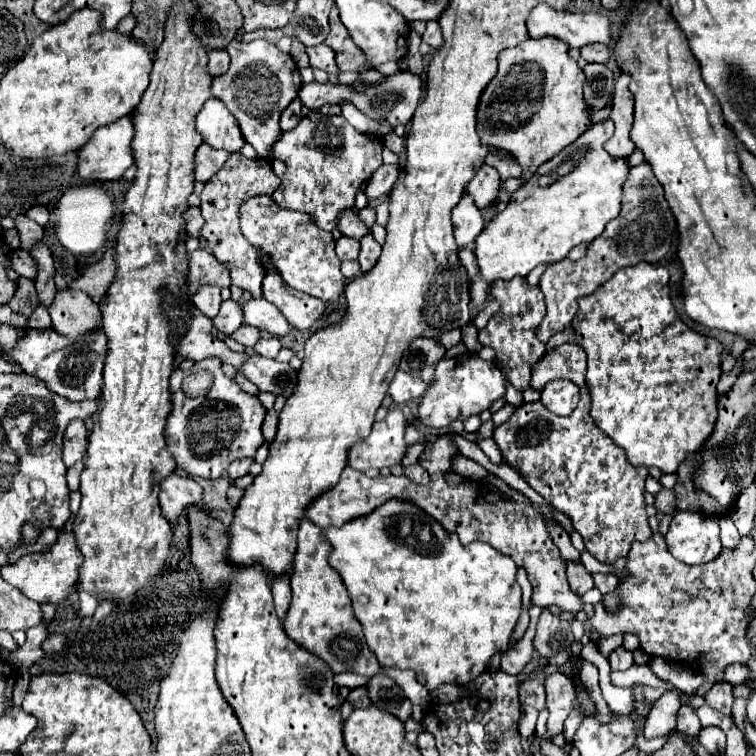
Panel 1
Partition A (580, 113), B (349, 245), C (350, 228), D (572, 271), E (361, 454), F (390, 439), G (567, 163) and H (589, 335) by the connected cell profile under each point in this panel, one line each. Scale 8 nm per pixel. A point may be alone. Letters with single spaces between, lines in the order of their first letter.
A
B
C
D
E F
G
H

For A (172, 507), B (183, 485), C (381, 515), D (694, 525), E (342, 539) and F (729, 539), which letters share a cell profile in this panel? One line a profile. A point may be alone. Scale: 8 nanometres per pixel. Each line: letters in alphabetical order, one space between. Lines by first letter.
A B
C E
D
F

